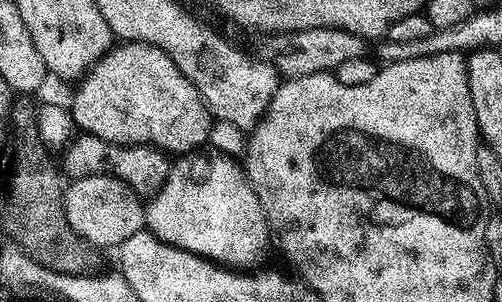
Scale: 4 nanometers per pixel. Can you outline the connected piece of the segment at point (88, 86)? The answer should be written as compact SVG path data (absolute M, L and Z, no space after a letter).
M121 41L90 67L77 86L80 87L72 98L70 113L73 123L83 133L93 134L118 146L153 146L172 156L188 154L209 141L214 119L208 112L208 106L198 88L182 76L174 60L170 60L162 48L154 48L145 42Z

